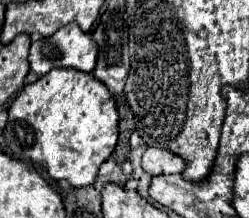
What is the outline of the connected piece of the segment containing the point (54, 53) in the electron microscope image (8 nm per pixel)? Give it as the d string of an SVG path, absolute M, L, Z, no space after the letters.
M72 22L50 38L34 40L28 62L30 70L38 76L44 76L54 68L92 72L96 64L96 42L90 34L82 32L76 22Z

